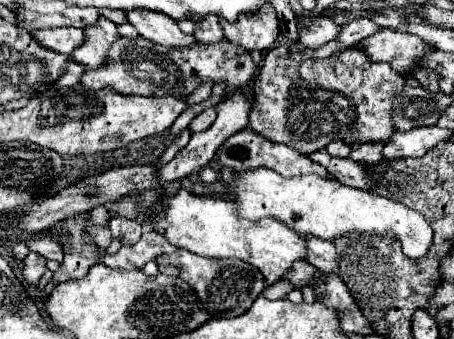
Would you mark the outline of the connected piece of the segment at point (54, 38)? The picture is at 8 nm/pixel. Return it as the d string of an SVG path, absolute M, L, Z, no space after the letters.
M54 27L54 29L38 29L38 31L32 31L32 37L48 47L48 49L54 49L62 55L70 55L78 45L82 45L86 41L86 35L84 35L84 29L76 29L76 27Z

